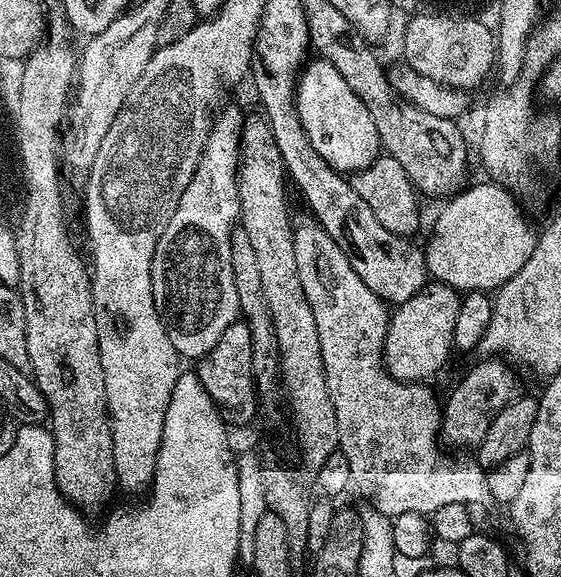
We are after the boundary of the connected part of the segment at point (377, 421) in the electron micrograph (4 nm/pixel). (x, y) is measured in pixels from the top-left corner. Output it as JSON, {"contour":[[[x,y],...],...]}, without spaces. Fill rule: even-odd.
{"contour":[[[305,214],[292,221],[295,244],[296,267],[307,302],[315,318],[319,346],[322,350],[326,390],[330,394],[331,406],[338,420],[339,451],[347,454],[351,465],[351,485],[366,501],[368,507],[379,510],[387,517],[399,514],[431,514],[439,506],[461,504],[474,514],[484,508],[494,507],[491,490],[485,481],[486,473],[476,459],[448,460],[441,456],[439,443],[442,405],[433,397],[433,392],[421,382],[396,380],[385,370],[385,339],[389,329],[390,309],[355,274],[344,252],[323,230],[312,215]]]}

